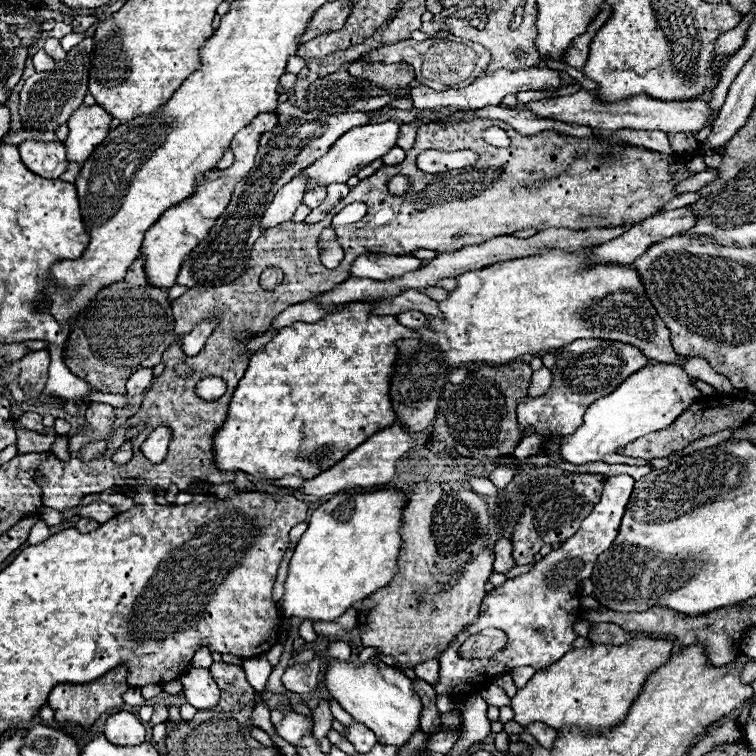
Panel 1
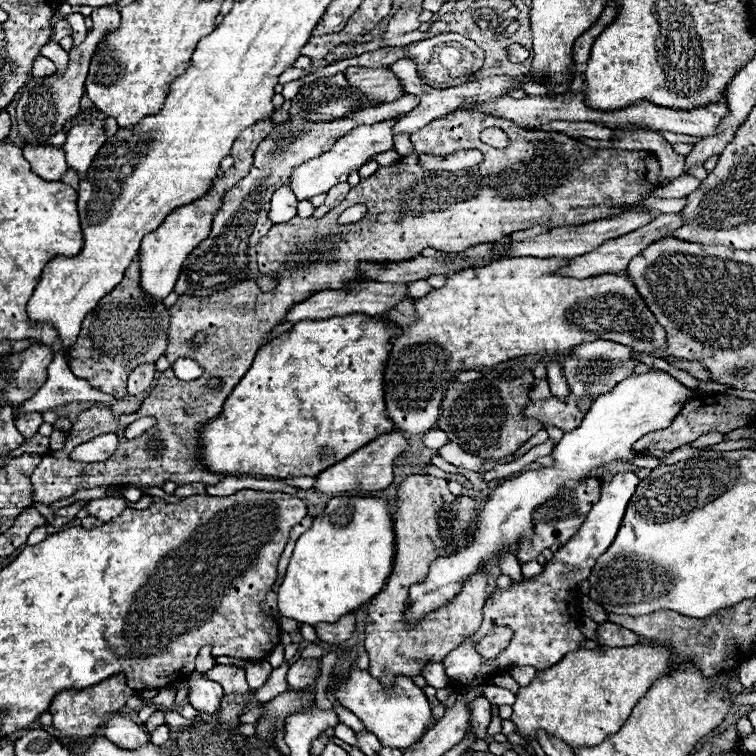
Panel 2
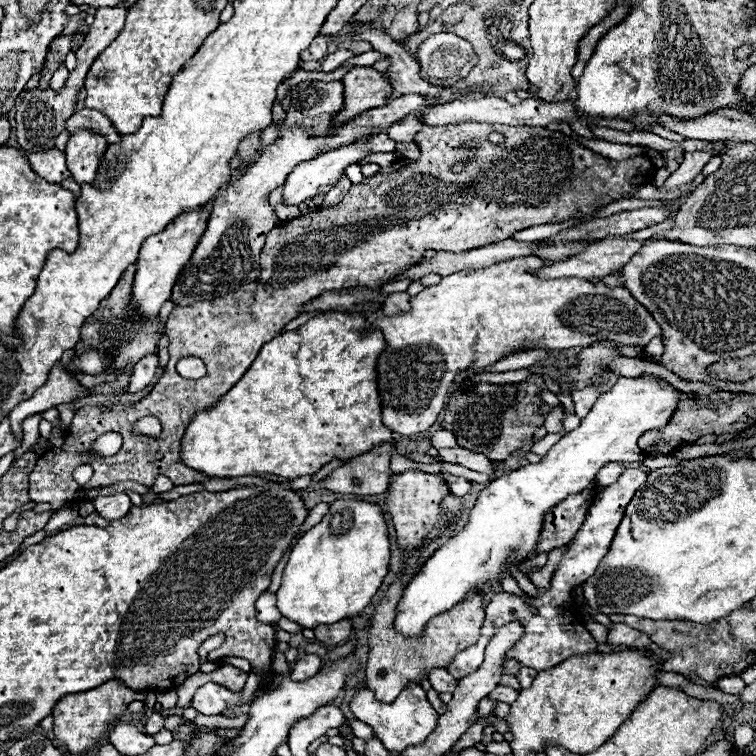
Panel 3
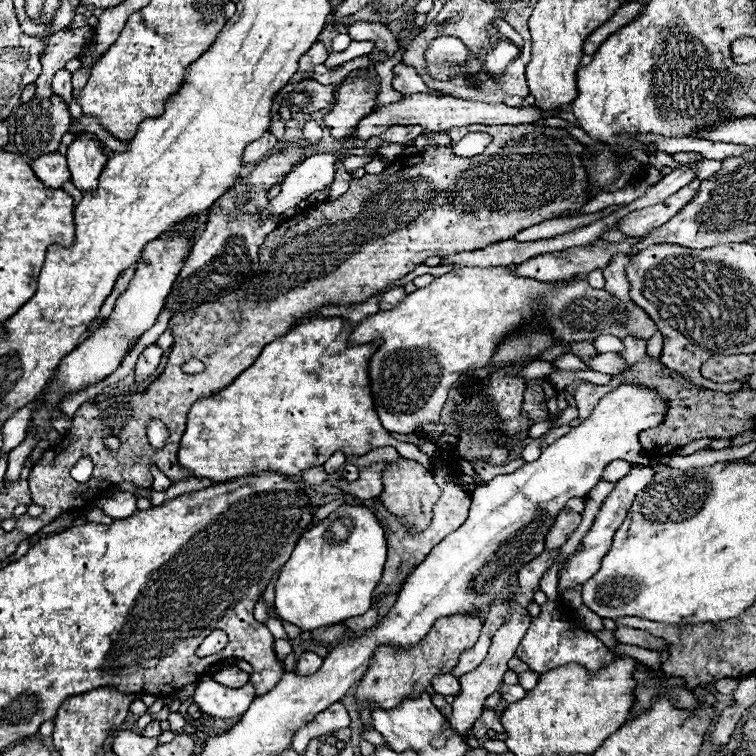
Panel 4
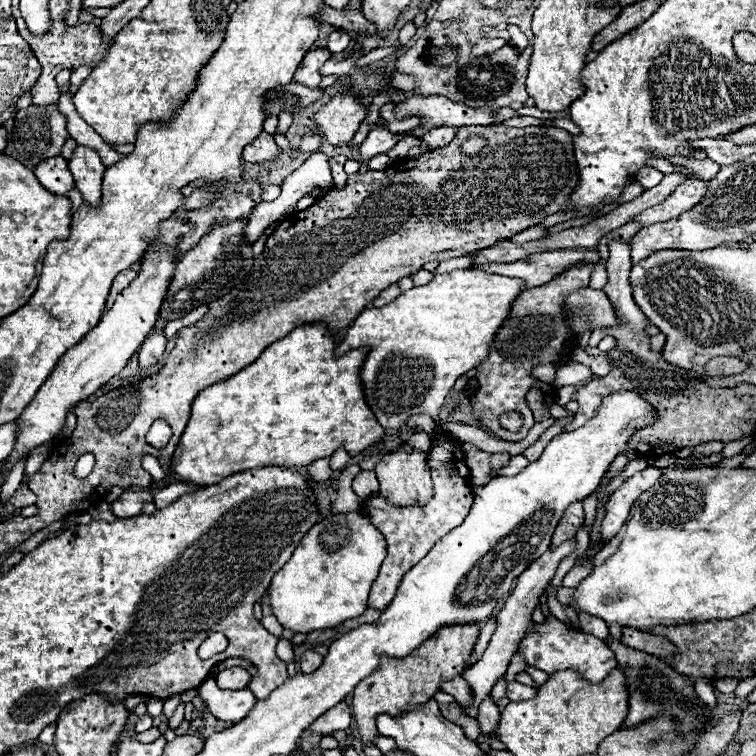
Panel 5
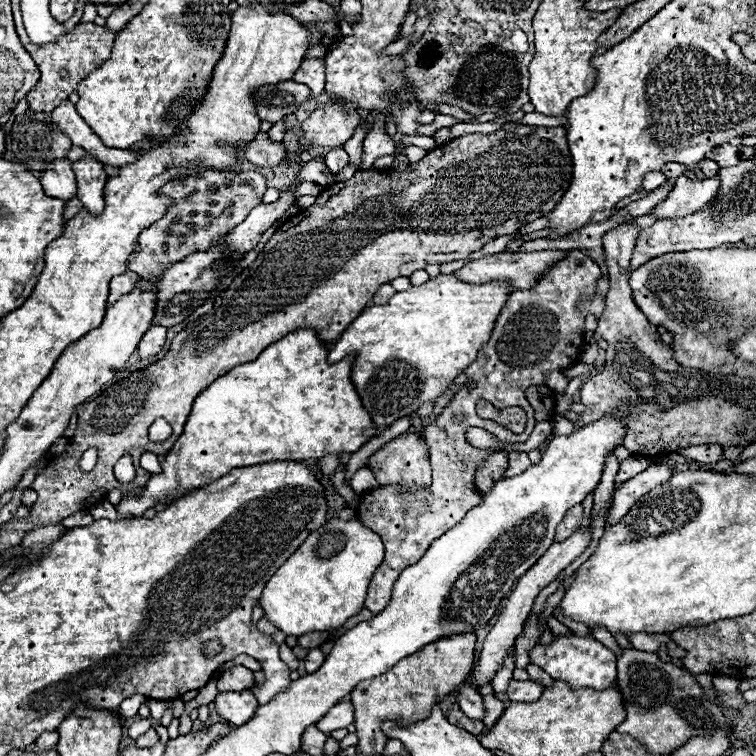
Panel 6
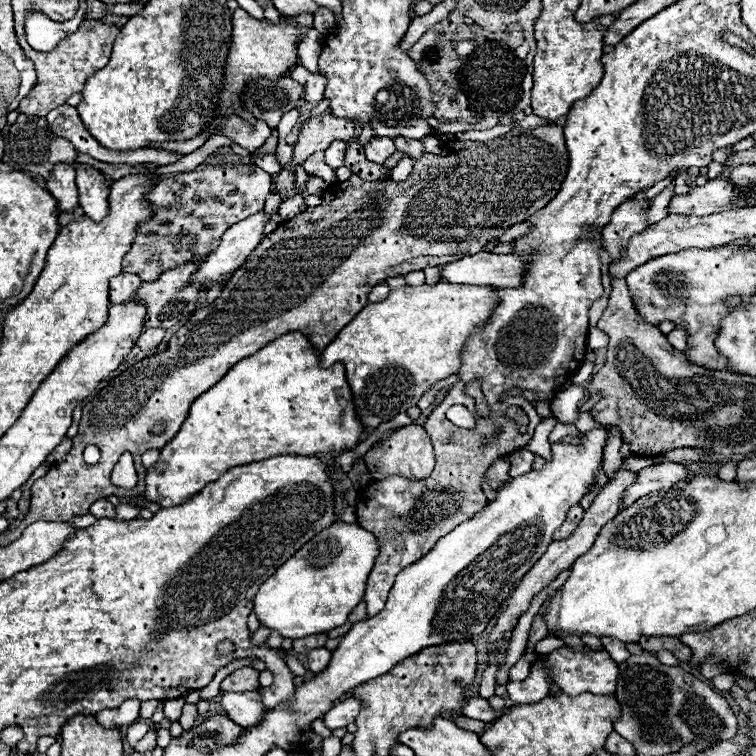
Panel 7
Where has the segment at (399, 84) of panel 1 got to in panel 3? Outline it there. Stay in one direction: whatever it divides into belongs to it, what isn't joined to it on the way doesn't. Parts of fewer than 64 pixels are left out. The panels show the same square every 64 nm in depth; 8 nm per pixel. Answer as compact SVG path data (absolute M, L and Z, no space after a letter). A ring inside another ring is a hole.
M354 66L346 72L342 82L344 82L344 92L346 92L346 104L342 112L332 118L332 126L346 124L348 120L352 120L352 116L366 112L368 108L384 106L386 102L390 102L394 94L390 80L374 68Z

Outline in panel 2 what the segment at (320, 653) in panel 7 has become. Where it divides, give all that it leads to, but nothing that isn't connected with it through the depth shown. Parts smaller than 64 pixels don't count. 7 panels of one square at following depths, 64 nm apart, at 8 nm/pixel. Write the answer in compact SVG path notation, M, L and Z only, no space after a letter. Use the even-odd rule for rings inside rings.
M300 658L294 662L286 674L288 688L292 690L306 690L312 684L316 684L316 678L320 674L320 660Z

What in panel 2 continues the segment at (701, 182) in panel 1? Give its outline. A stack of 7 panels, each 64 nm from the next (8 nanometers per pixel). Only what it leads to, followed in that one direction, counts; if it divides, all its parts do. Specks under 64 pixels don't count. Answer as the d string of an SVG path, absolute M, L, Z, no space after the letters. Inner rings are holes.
M684 176L684 178L674 178L670 184L666 184L664 188L656 190L658 198L684 198L690 192L694 192L700 186L700 178L694 176Z

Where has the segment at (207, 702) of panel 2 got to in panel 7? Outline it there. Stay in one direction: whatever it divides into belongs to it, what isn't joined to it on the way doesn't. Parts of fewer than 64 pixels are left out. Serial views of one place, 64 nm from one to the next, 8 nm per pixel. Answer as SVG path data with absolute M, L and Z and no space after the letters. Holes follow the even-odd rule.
M256 690L224 692L220 704L222 704L226 716L242 728L248 728L250 724L260 722L260 716L264 716L264 710L266 710L260 700L260 694Z

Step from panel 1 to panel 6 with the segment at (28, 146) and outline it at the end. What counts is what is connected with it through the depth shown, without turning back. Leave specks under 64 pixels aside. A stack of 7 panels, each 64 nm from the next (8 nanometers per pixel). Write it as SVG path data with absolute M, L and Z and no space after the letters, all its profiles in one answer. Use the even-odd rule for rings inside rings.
M62 158L62 160L52 160L46 170L40 172L40 182L44 186L44 192L54 198L70 200L76 194L76 178L72 172L72 162Z

